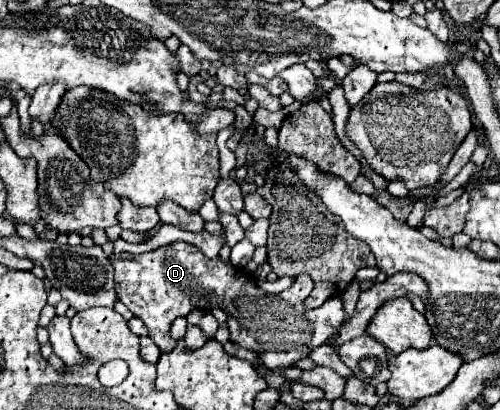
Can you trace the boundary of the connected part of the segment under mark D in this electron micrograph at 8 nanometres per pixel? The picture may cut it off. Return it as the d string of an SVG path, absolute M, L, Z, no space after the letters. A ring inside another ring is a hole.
M181 241L141 255L119 253L111 257L111 263L117 299L145 323L149 337L161 353L169 353L177 345L169 335L171 323L177 317L187 317L193 309L223 307L229 315L227 323L231 341L257 355L263 355L267 369L295 365L299 359L307 357L311 349L331 339L345 319L339 297L327 299L323 305L325 309L321 307L307 311L303 307L303 301L313 289L311 279L305 275L299 275L287 291L279 295L267 295L255 285L253 277L231 277L231 273L239 273L231 263L225 263L219 257L207 259L195 245ZM199 291L205 293L199 295Z

